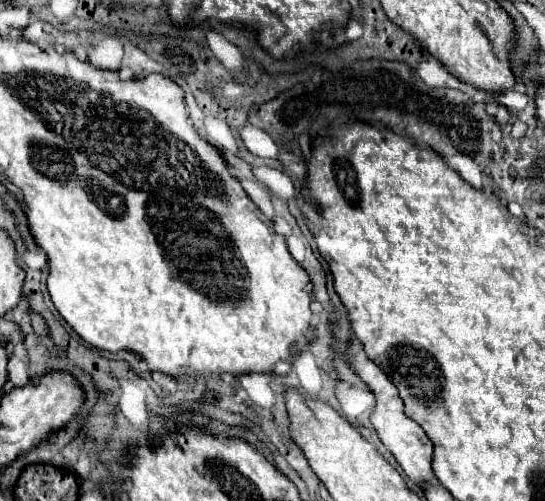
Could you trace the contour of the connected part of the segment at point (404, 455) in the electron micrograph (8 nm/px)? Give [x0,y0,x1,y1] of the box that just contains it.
[345,349,435,485]

